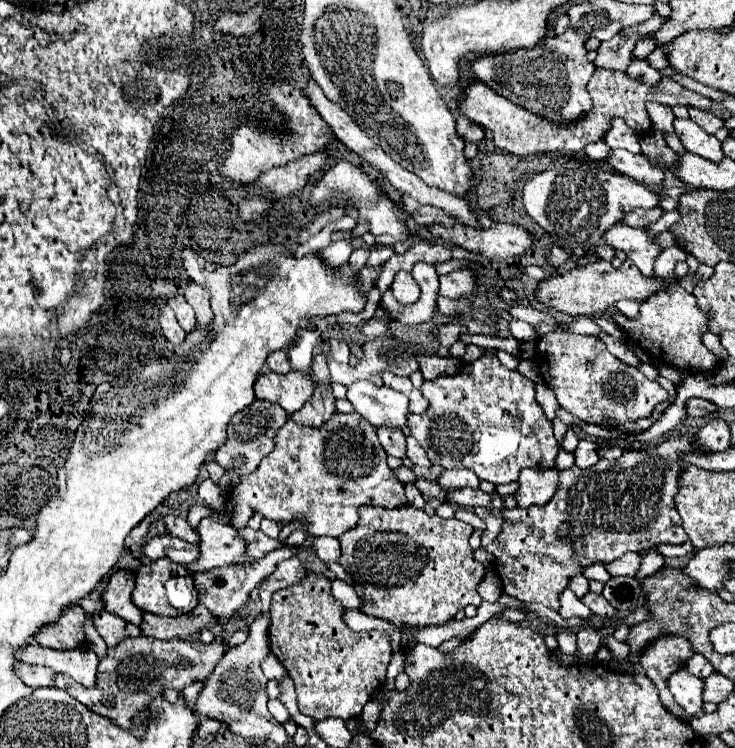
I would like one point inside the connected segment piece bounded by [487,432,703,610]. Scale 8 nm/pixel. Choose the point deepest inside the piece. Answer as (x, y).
(616, 506)

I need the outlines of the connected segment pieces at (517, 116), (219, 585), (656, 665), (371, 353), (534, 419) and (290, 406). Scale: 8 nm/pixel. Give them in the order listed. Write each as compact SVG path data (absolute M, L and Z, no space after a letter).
M597 68L593 72L593 76L587 84L587 92L593 100L593 108L589 112L581 114L579 120L569 122L569 124L549 122L549 120L513 104L511 100L505 100L505 96L493 92L483 82L475 82L473 86L467 88L467 96L465 96L465 100L461 100L461 112L469 120L481 124L487 132L491 132L493 142L501 150L505 150L509 154L517 154L517 156L527 156L527 154L543 154L543 152L553 152L553 150L581 152L581 150L585 150L587 144L603 140L605 132L609 132L609 128L611 128L613 118L623 118L629 124L629 128L633 128L637 134L647 132L651 126L651 120L649 120L645 102L649 102L649 100L661 102L665 106L675 106L675 104L695 106L695 108L707 110L707 112L711 110L711 102L713 102L711 98L701 96L701 94L691 92L689 88L681 86L671 76L663 76L659 84L649 86L641 80L629 78L627 72L613 72L613 70L605 70L605 68Z
M307 536L301 546L289 546L289 544L285 544L283 548L265 554L261 560L253 560L253 562L245 562L245 564L233 564L233 566L223 566L223 568L213 568L213 570L209 570L209 572L197 572L197 576L193 576L193 580L195 580L197 592L201 592L201 594L199 594L199 602L205 604L207 608L211 608L211 612L215 612L217 616L229 618L237 608L243 606L243 602L247 600L249 592L251 592L265 576L269 576L269 572L273 572L273 568L275 568L281 560L293 558L293 556L297 556L301 550L311 548L311 546L313 546L313 540L315 540L315 536Z
M673 634L659 636L659 640L649 642L645 650L641 650L639 654L639 664L643 666L647 678L657 686L663 706L671 714L687 722L690 721L690 716L679 710L679 704L675 702L675 698L667 688L667 678L669 674L677 672L691 654L693 654L691 640L687 636L673 636Z
M385 334L383 338L373 338L373 344L365 344L363 352L365 352L365 358L357 366L353 366L353 368L349 364L339 364L331 356L327 356L327 360L329 360L329 372L331 372L331 382L339 382L339 384L349 386L349 384L353 384L357 380L369 380L375 386L383 386L383 380L381 380L383 372L389 370L389 372L393 372L397 376L409 376L411 372L419 370L417 356L423 354L421 352L421 344L405 342L405 340L399 340L399 338L389 336L389 334Z
M481 356L479 360L471 362L471 364L463 364L461 370L455 376L445 376L445 378L437 378L433 382L423 382L421 386L421 394L429 400L429 408L423 414L411 414L409 416L409 430L413 434L413 438L425 448L425 452L429 454L429 458L433 460L433 464L441 464L443 468L471 468L473 472L477 472L477 476L481 480L489 480L493 484L507 484L519 478L519 472L523 468L533 468L533 470L545 470L545 468L555 468L555 456L557 456L557 440L553 436L553 422L545 416L543 408L539 406L539 402L535 400L535 384L521 376L519 372L513 372L509 368L505 368L497 356Z
M297 370L287 374L265 372L255 382L257 398L275 402L289 414L297 412L309 400L309 396L313 396L313 388L317 388L317 384L313 384L313 376L301 374Z

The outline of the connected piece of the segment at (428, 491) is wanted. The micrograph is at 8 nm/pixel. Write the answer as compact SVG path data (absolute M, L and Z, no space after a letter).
M417 478L417 480L415 480L415 484L419 486L421 494L425 494L425 496L433 496L433 498L439 498L441 502L447 502L445 492L443 492L443 488L441 488L437 482L427 482L427 480Z

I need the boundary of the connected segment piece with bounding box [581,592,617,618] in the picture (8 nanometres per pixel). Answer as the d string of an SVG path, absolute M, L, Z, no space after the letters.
M589 592L589 594L585 594L583 598L581 598L581 602L585 604L585 606L589 606L597 616L601 616L601 618L613 618L613 616L617 616L617 610L603 598L603 594L593 594L593 592Z

